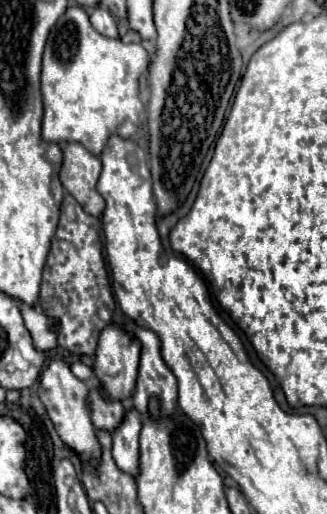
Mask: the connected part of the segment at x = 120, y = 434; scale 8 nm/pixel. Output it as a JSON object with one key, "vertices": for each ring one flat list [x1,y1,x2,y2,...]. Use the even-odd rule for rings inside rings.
{"vertices":[[136,409,126,411,122,425,112,433,112,457,120,471,136,477,140,465,138,439,142,429,142,415]]}

